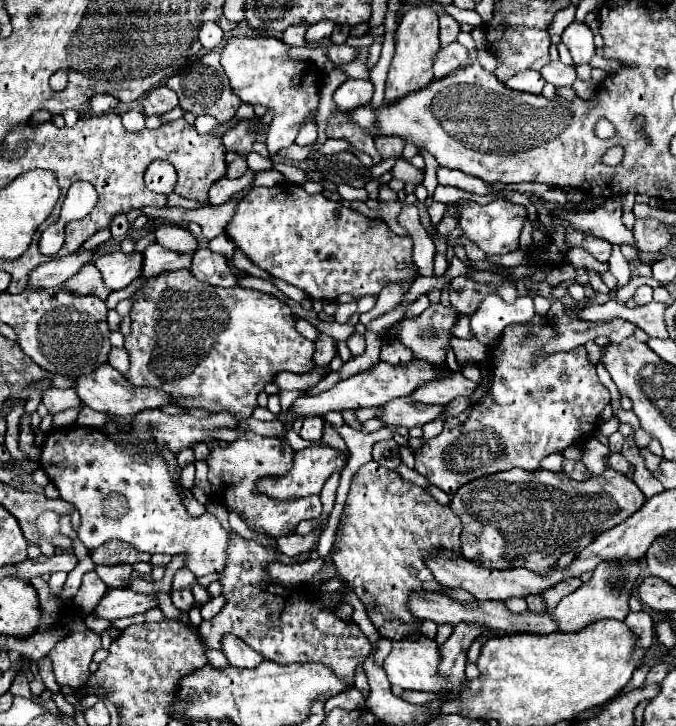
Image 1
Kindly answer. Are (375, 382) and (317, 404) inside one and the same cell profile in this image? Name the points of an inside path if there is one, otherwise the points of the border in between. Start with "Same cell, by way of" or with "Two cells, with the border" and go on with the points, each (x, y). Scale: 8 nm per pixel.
Same cell, by way of (346, 393)

